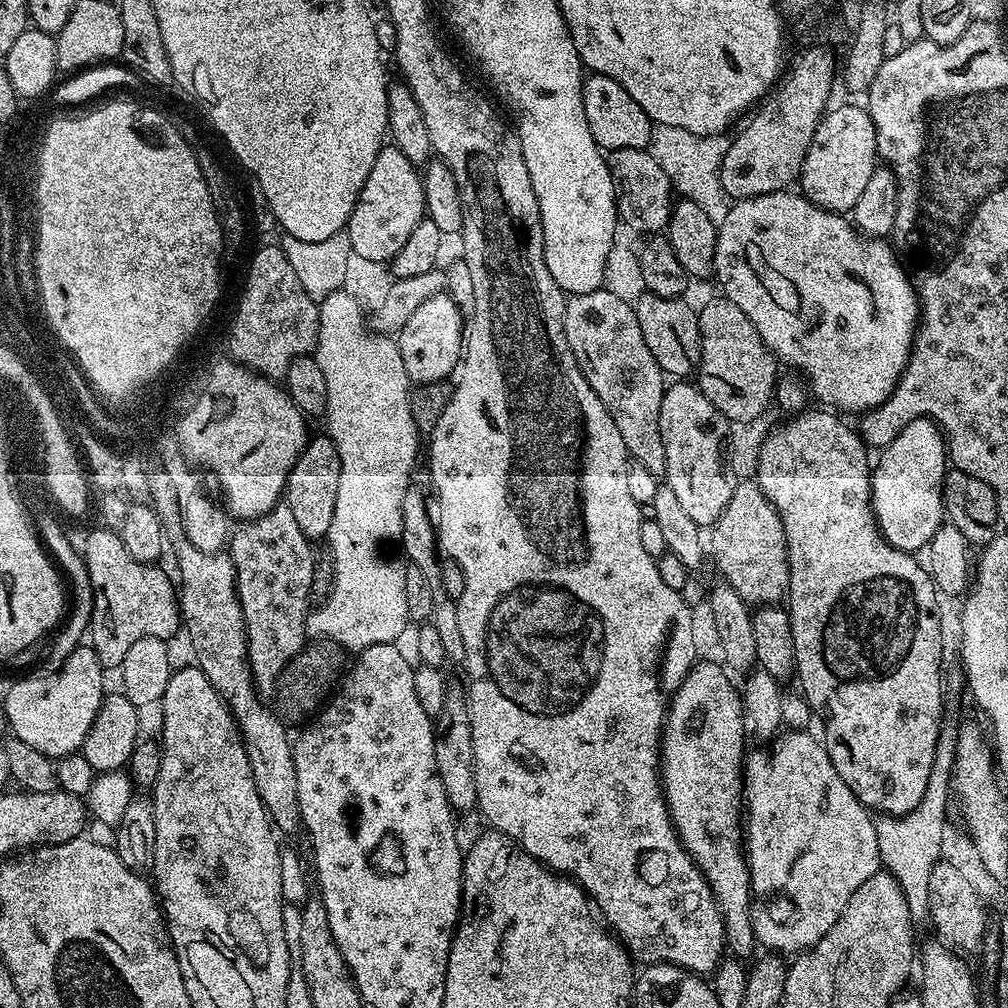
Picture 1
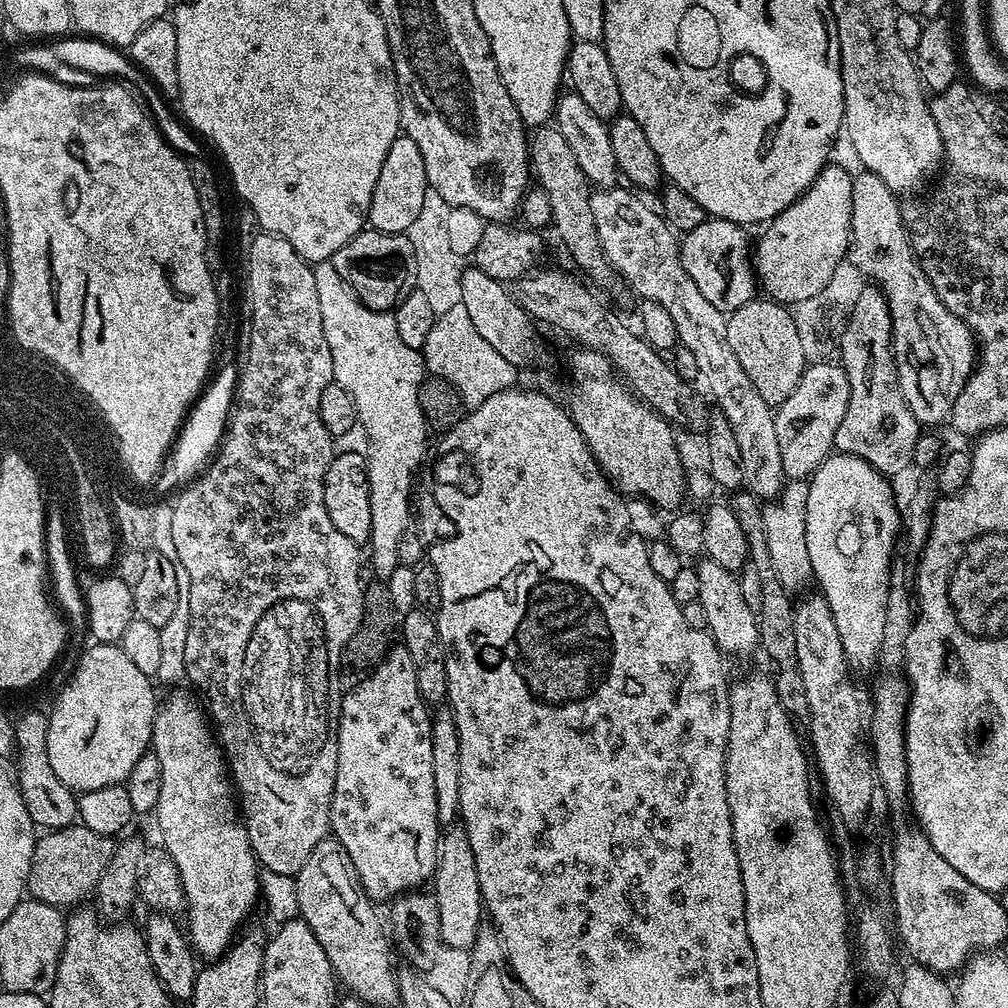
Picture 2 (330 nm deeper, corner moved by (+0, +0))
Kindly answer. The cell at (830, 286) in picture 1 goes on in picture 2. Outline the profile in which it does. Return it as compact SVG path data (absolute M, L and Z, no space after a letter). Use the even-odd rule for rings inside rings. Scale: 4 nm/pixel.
M706 218L702 226L694 226L694 230L683 233L679 241L680 257L682 266L686 266L686 274L694 278L698 291L710 301L710 306L725 314L750 302L758 292L754 252L744 232L747 231L734 222Z

